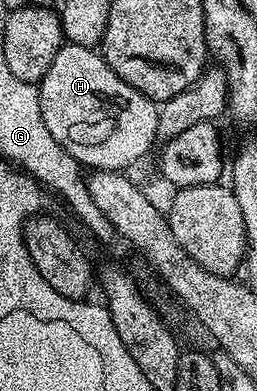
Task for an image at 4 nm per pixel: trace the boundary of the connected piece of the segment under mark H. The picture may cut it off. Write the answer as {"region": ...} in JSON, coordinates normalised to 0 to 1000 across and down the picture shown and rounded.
{"region":[[[241,107],[230,136],[214,136],[214,156],[198,156],[198,176],[183,176],[160,202],[152,230],[167,309],[183,309],[198,350],[214,350],[214,361],[230,361],[230,371],[245,371],[245,381],[276,391],[319,430],[482,440],[514,417],[541,414],[591,381],[595,366],[615,363],[615,266],[541,238],[541,228],[494,217],[494,207],[479,207],[479,197],[463,197],[463,187],[416,166],[405,141],[358,120]]]}

